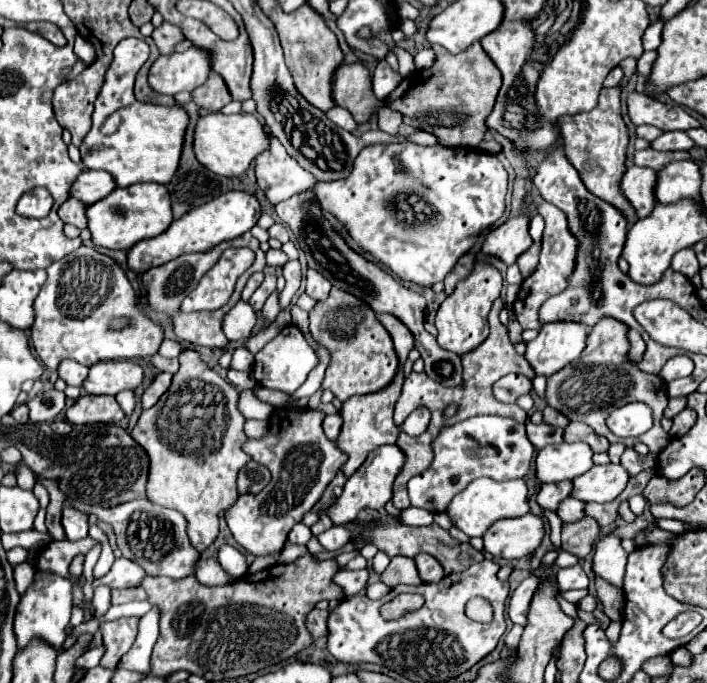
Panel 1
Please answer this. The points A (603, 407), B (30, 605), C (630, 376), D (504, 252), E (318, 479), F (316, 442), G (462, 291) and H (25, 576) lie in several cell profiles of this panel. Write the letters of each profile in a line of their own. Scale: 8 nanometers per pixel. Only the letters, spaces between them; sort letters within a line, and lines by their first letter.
A C
B
D
E F
G
H

